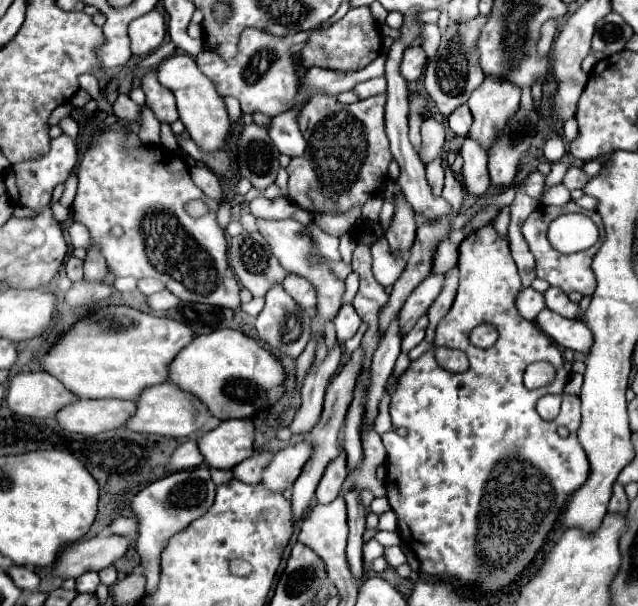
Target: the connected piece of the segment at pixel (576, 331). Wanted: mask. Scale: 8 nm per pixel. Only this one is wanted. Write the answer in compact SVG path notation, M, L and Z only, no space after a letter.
M543 309L537 315L535 323L539 325L539 329L545 335L549 335L557 345L561 345L565 349L587 353L593 343L593 333L587 329L587 325L583 321L565 319L551 309Z

